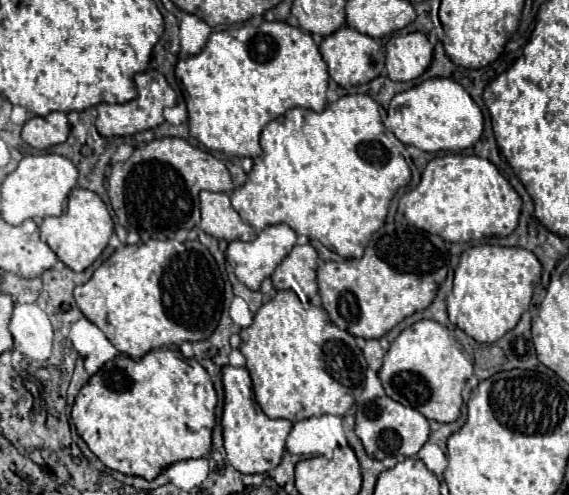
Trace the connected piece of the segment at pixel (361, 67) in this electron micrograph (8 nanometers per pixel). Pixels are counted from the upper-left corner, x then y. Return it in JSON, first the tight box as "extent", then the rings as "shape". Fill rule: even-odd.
{"extent":[320,26,384,88],"shape":[[[342,26],[334,34],[326,36],[320,44],[320,54],[324,56],[324,60],[328,64],[330,78],[336,84],[340,84],[342,88],[366,84],[366,82],[374,80],[376,76],[380,76],[380,72],[384,70],[384,52],[382,52],[380,44],[374,38],[362,34],[354,28],[348,28],[348,26]]]}

